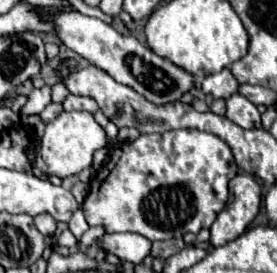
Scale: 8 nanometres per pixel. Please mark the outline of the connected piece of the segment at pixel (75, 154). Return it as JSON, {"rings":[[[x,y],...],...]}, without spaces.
{"rings":[[[70,111],[60,113],[52,123],[46,125],[46,131],[40,141],[40,151],[36,157],[36,167],[46,175],[58,175],[60,179],[78,175],[82,169],[92,165],[92,155],[98,149],[110,149],[114,143],[108,139],[104,127],[100,127],[90,111]]]}

